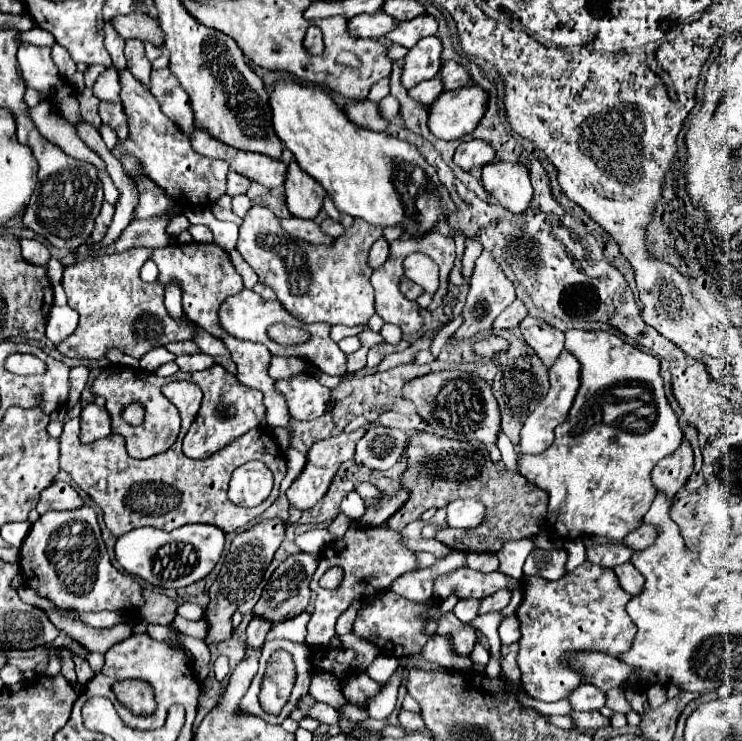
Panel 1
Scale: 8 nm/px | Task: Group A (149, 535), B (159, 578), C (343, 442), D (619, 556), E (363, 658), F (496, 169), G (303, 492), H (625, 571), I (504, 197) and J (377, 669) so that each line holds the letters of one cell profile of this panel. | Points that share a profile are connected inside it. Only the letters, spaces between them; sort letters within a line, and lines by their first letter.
A B
C G
D
E
F I
H
J

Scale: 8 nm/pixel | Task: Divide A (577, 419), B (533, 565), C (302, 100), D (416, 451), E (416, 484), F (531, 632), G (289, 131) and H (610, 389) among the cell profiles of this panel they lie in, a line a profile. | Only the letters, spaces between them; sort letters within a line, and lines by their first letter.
A H
B
C G
D E
F

